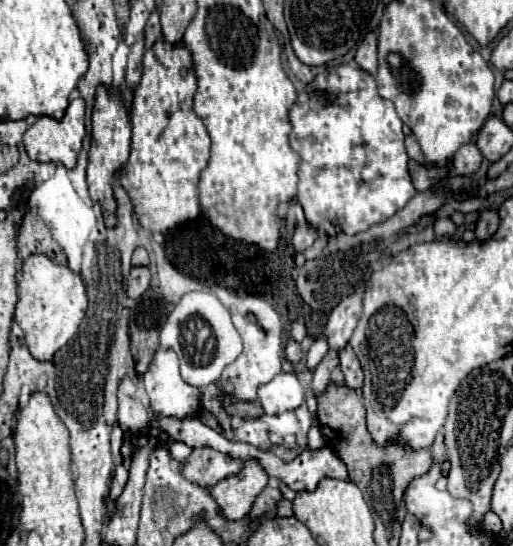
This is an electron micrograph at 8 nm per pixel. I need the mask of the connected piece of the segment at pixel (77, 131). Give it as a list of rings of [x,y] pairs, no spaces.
[[[74,99],[74,101],[70,101],[62,121],[56,121],[52,117],[38,117],[24,133],[24,147],[26,147],[28,157],[34,161],[40,161],[40,163],[48,163],[48,161],[62,163],[66,169],[76,167],[76,159],[82,149],[82,139],[86,135],[84,111],[86,111],[84,99]]]

